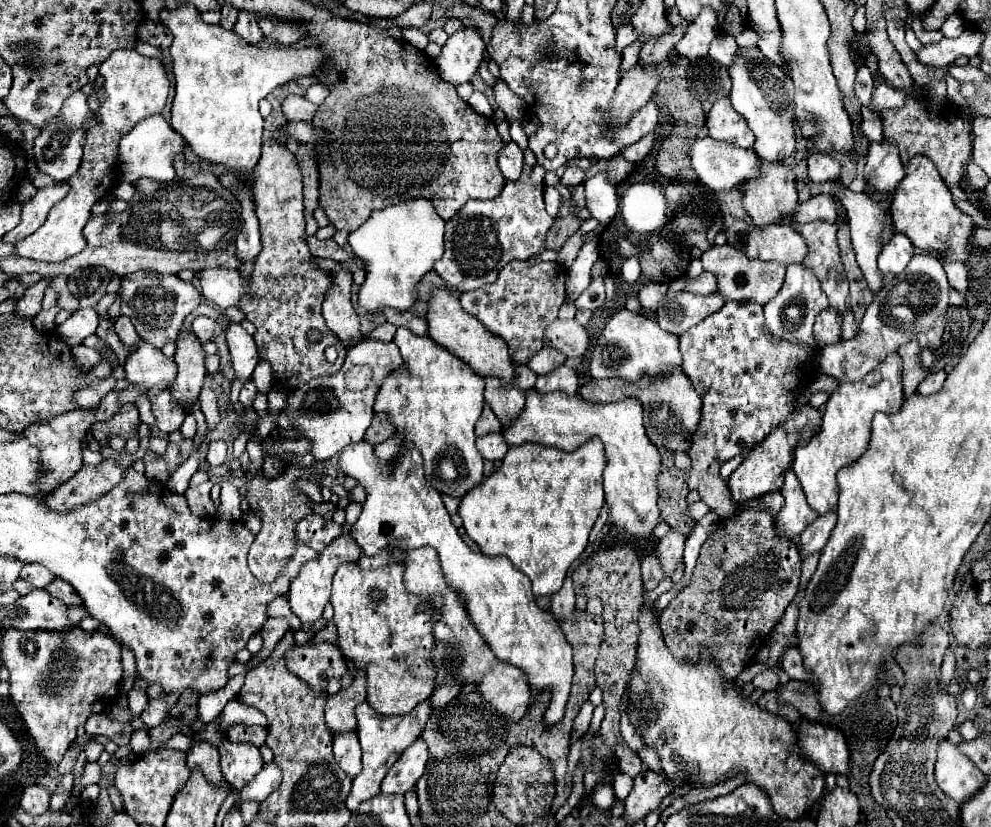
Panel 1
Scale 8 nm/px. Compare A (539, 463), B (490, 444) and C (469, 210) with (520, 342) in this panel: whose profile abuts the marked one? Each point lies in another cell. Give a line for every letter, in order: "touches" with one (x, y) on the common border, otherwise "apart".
A: apart
B: apart
C: touches (496, 277)

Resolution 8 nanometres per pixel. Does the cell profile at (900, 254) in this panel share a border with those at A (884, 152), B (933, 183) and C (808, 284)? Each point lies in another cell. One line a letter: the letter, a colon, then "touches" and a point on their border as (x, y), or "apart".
A: apart
B: touches (908, 238)
C: apart

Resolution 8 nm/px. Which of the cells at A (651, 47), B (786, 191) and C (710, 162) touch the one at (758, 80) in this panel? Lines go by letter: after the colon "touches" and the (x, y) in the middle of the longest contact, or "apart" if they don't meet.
A: apart
B: touches (773, 160)
C: touches (756, 153)

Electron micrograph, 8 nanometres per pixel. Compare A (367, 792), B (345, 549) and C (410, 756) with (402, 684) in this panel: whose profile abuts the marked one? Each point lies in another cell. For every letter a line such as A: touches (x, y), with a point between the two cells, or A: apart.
A: touches (393, 714)
B: touches (334, 575)
C: apart

